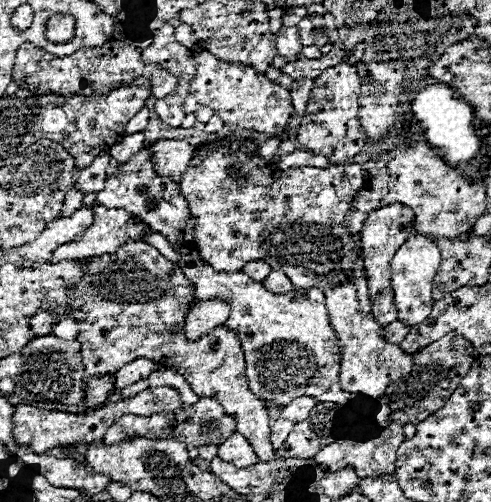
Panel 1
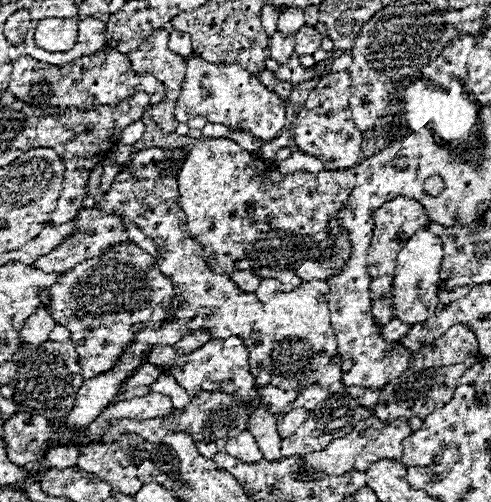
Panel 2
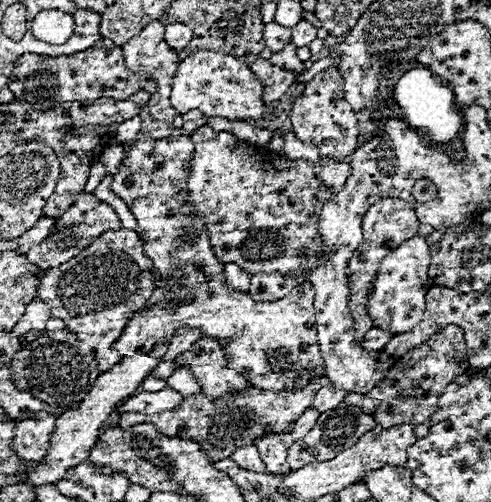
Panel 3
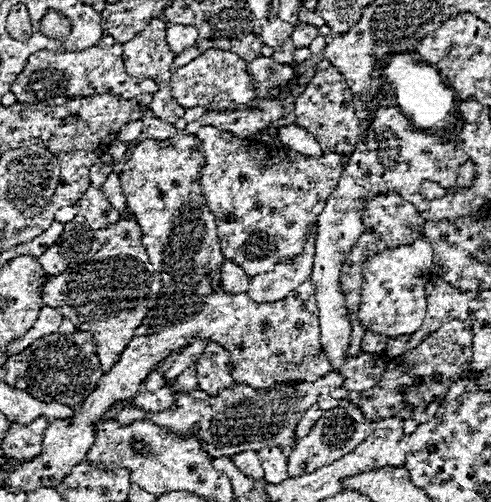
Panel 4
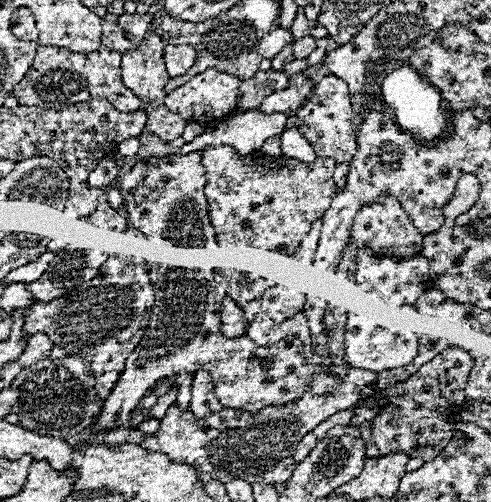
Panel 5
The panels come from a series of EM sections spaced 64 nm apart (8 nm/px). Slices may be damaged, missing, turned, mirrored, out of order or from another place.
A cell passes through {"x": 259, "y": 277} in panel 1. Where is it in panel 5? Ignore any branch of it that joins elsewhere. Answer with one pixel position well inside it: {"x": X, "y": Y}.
{"x": 234, "y": 325}

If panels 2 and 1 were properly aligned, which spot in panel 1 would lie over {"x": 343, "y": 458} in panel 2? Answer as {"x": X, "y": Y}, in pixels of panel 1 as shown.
{"x": 338, "y": 465}

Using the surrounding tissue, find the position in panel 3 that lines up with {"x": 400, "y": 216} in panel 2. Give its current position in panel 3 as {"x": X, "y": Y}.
{"x": 387, "y": 221}

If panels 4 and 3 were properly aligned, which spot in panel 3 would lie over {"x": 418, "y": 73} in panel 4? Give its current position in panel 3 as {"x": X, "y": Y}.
{"x": 416, "y": 74}

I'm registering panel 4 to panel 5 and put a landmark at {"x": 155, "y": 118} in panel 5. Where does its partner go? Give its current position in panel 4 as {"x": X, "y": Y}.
{"x": 157, "y": 102}

